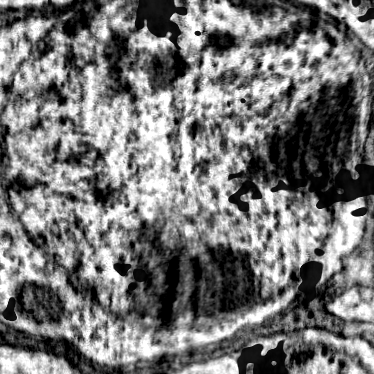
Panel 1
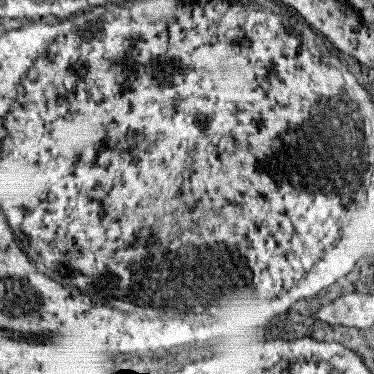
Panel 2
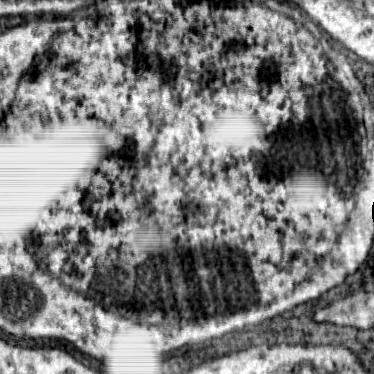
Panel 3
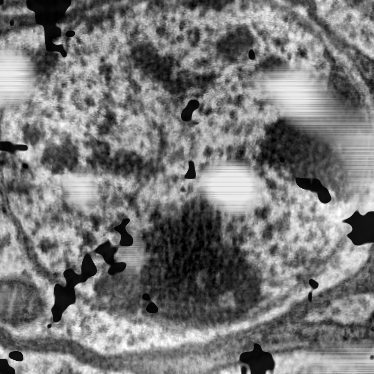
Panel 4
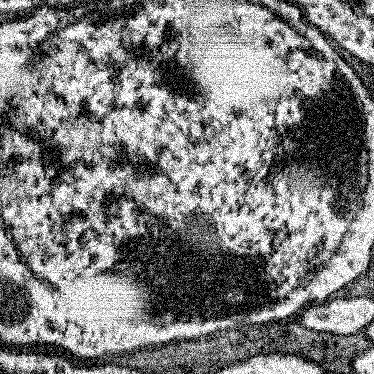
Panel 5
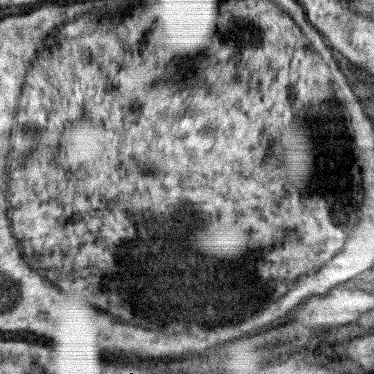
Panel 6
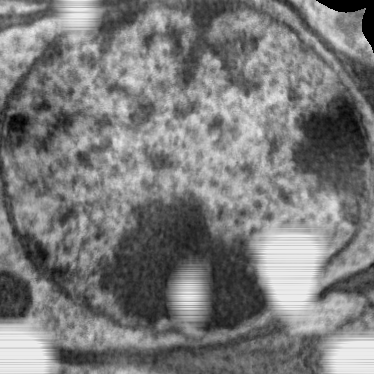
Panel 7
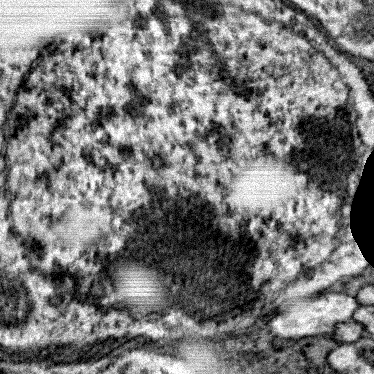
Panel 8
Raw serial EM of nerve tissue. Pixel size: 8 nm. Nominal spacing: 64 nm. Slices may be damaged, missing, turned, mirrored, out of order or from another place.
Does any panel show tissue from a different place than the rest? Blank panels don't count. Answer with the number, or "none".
none

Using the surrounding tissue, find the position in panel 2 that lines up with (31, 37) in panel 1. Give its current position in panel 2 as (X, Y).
(33, 47)

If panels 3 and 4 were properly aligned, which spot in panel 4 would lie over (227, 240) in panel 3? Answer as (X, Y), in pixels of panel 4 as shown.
(224, 245)

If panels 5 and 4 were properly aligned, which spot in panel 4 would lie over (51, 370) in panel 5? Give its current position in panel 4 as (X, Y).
(58, 368)

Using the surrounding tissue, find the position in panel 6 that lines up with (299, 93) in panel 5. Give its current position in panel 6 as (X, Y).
(294, 98)

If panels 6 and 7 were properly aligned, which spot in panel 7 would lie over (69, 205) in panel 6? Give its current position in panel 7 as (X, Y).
(69, 195)

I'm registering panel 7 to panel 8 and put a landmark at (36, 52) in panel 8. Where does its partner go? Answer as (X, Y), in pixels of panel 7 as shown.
(39, 53)

